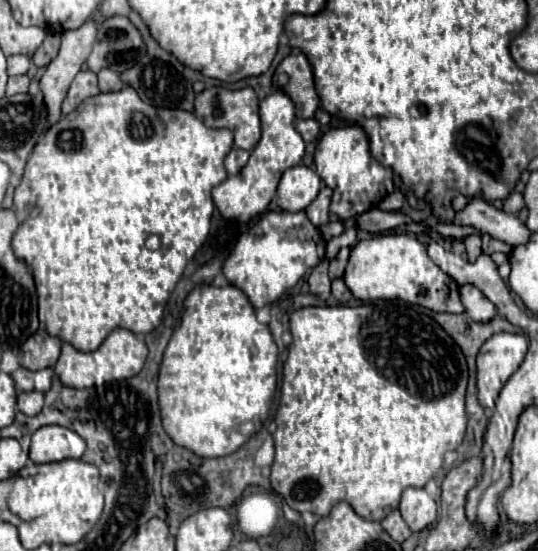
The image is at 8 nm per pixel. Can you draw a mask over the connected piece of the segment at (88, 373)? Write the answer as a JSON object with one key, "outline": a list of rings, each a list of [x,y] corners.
{"outline":[[[62,344],[62,354],[54,366],[60,382],[70,388],[94,386],[96,362],[92,352],[78,352],[70,344]]]}

